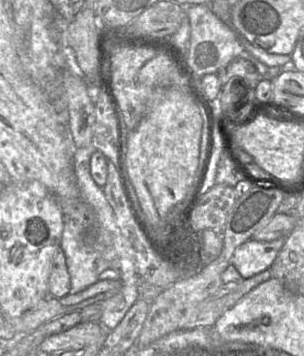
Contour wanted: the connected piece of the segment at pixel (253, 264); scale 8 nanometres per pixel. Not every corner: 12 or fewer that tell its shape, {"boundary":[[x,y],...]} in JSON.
{"boundary":[[250,239],[231,264],[243,279],[271,267],[285,239]]}

